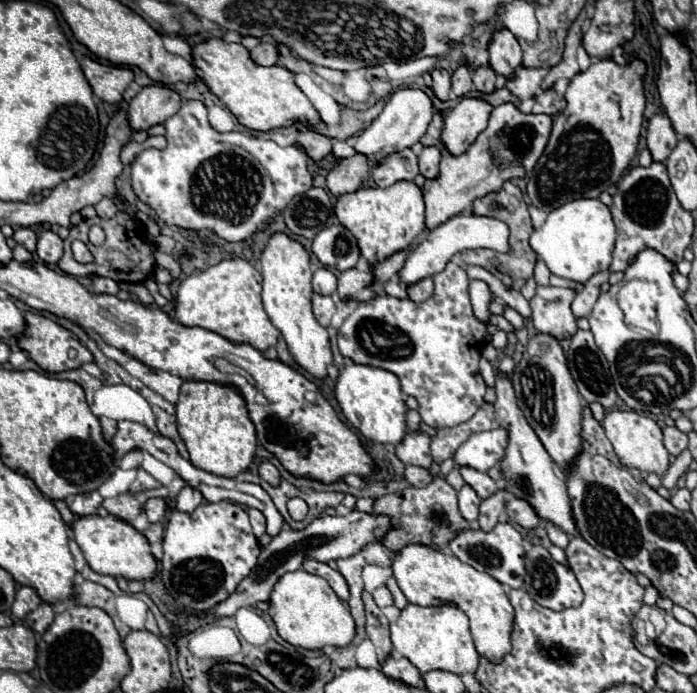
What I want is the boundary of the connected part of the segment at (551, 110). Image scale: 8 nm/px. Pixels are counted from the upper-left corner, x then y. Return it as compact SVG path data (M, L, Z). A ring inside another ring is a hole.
M553 88L541 92L535 100L535 106L533 106L533 112L541 112L541 114L559 114L563 108L567 106L565 98L561 98Z

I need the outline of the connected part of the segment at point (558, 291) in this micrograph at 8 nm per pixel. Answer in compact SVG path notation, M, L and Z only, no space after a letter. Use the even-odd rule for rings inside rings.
M537 286L537 294L529 300L533 310L531 320L537 332L547 332L559 340L573 336L577 332L577 318L571 310L573 298L573 288Z

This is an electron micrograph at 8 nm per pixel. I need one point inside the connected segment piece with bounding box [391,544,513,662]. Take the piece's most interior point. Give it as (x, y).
(428, 577)

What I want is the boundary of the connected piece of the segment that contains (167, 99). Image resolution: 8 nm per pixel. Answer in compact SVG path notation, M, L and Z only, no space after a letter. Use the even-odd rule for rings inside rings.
M151 84L129 104L129 120L133 130L147 130L153 124L163 124L181 108L181 96L163 84Z

